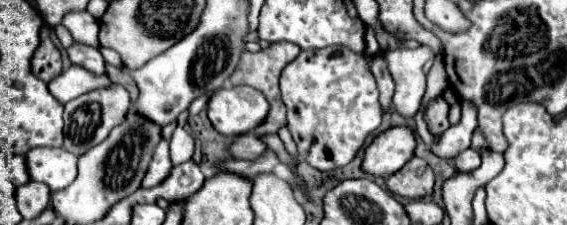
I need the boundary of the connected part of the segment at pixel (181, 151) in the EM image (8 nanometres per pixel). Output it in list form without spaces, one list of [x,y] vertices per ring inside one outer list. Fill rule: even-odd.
[[[182,112],[177,118],[177,128],[169,142],[171,162],[174,166],[190,160],[195,149],[195,142],[191,135],[187,134],[183,126],[187,121],[188,112]]]

